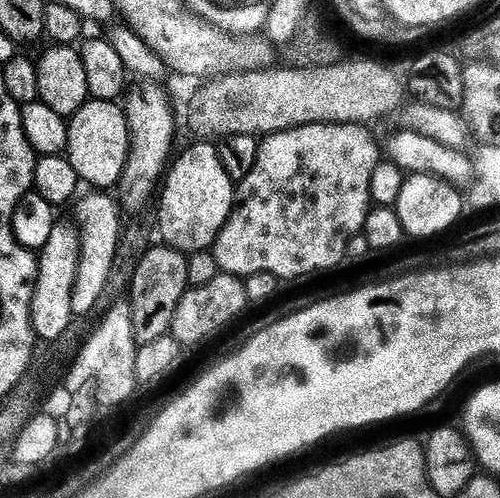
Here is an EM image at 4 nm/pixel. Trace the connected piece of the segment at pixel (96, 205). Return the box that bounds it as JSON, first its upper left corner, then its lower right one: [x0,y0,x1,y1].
[71,191,121,312]

